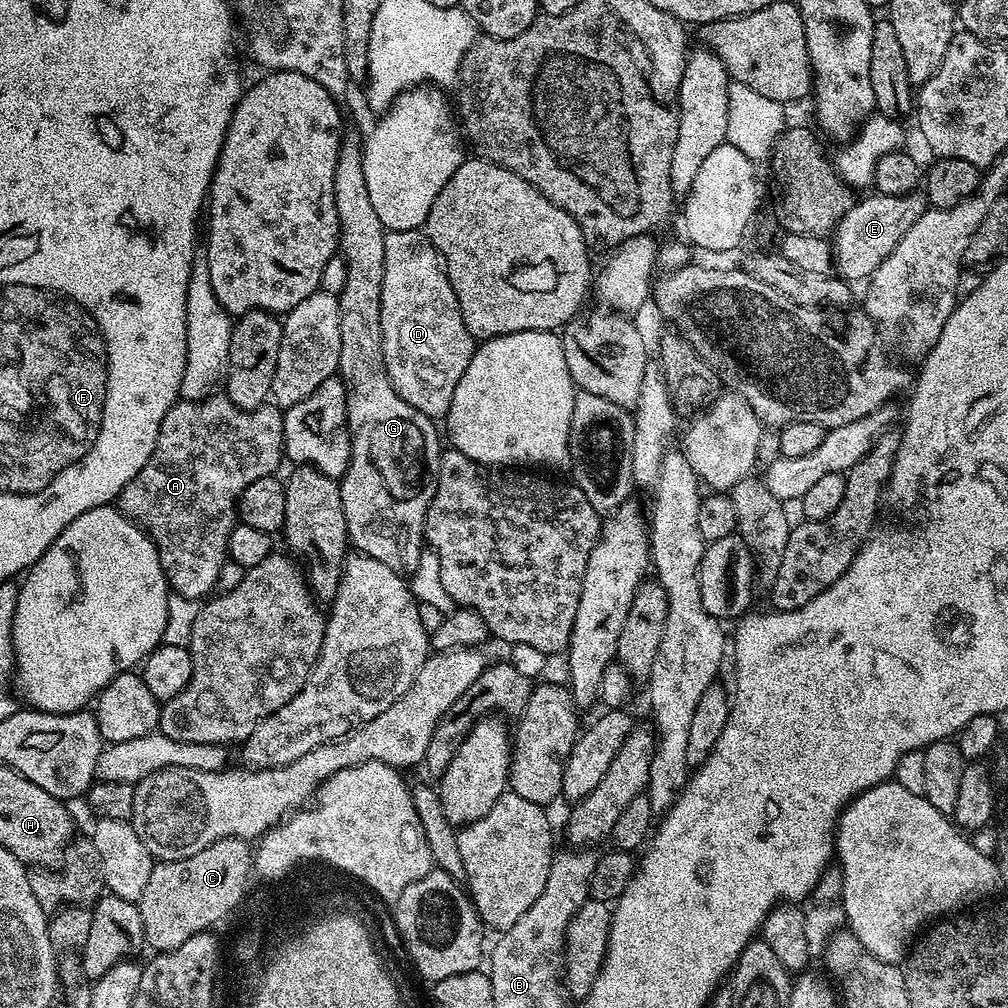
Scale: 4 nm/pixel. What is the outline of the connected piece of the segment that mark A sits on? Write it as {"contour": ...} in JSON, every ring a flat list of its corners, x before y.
{"contour":[[213,394,205,400,179,399,166,414,166,418,162,418,162,426,158,430,154,450,150,454,146,466,142,466,142,470,138,470,138,474,134,474,134,478,130,478,128,485,120,491,118,507,125,516,129,516,155,542,160,561,164,567,164,577,168,579,169,589,175,595,199,601,201,598,207,597,219,585,220,571,229,563,228,543,230,542,230,532,238,522,238,505,242,490,246,490,246,486,250,486,250,482,258,482,258,478,273,475,277,471,276,467,279,466,280,460,283,461,284,459,284,412,275,406,265,406,247,412,234,406,234,402,226,394,220,394,220,396]]}

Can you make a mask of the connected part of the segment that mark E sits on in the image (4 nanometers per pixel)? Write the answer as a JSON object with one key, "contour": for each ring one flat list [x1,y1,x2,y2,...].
{"contour":[[917,190,907,196,882,196,868,194,865,200,857,199,852,209,836,224,830,236,830,251,834,257,834,268,849,282,867,281,886,262,886,258,902,242,902,234,918,222,926,210,926,196]]}

